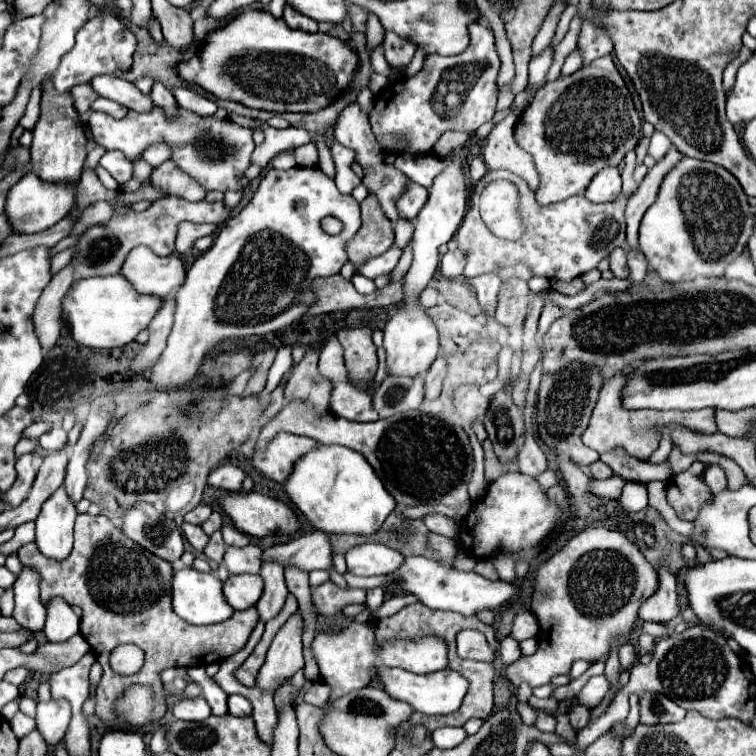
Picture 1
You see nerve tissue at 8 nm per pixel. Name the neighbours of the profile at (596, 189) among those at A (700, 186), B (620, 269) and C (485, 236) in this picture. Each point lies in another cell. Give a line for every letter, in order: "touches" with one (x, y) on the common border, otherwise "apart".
A: apart
B: apart
C: touches (590, 199)

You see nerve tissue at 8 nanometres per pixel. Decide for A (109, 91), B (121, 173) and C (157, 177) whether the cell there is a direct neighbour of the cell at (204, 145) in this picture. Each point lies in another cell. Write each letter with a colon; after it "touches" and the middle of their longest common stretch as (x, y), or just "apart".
A: touches (142, 112)
B: touches (121, 152)
C: touches (188, 174)

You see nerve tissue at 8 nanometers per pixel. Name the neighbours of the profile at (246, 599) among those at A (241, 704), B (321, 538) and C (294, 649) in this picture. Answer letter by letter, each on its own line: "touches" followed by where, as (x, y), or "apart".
A: apart
B: apart
C: apart

